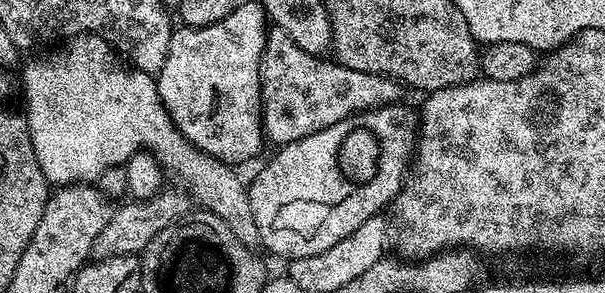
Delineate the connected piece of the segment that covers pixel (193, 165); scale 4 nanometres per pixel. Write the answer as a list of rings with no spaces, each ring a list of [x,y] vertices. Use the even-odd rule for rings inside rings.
[[[79,34],[55,48],[58,48],[55,52],[46,52],[21,65],[22,88],[26,91],[24,115],[30,127],[32,150],[36,150],[36,162],[40,162],[40,170],[44,170],[51,185],[97,181],[98,176],[110,166],[125,165],[126,160],[137,152],[148,151],[162,163],[169,175],[171,172],[190,191],[191,198],[198,203],[195,205],[217,214],[247,248],[254,250],[259,247],[256,218],[252,218],[250,194],[244,180],[242,184],[241,178],[234,173],[237,171],[225,160],[201,152],[182,137],[178,127],[170,120],[158,92],[158,81],[151,73],[127,66],[109,40],[97,34]]]

